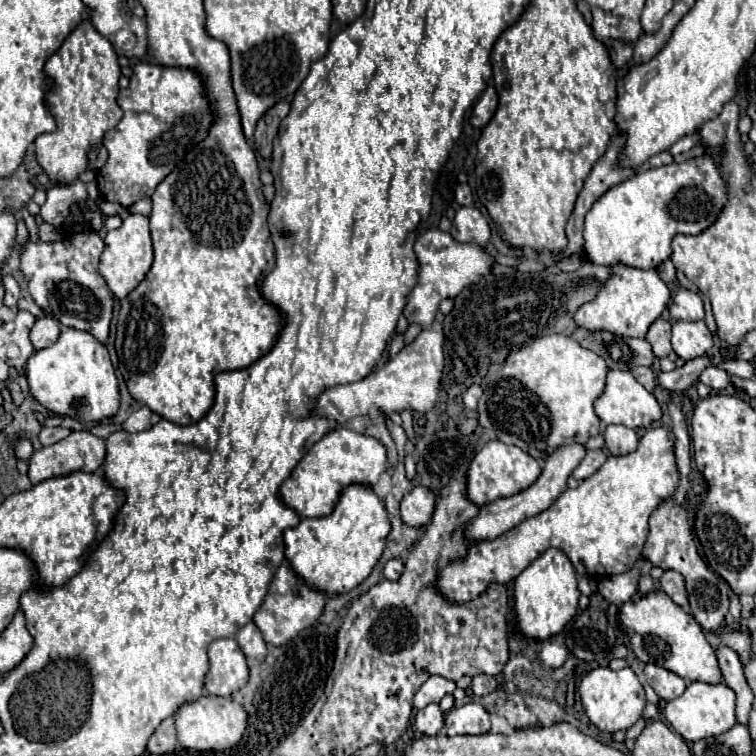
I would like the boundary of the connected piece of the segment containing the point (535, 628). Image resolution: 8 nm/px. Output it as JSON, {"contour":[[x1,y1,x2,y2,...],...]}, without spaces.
{"contour":[[560,549,544,551,514,579,514,629,530,641,544,641,558,635,576,615,580,591,576,587,576,571]]}

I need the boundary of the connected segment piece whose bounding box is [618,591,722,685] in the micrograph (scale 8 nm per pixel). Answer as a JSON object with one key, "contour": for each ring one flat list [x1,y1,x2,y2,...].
{"contour":[[652,591,650,595,640,597,636,603,628,601,620,607,618,621,624,627,624,633,632,641,632,651,642,663,660,665,676,675,680,675,688,685,694,681,702,683,722,683,722,671,718,667,718,659,702,627,694,621,694,617,682,607,678,607,668,595,662,591]]}

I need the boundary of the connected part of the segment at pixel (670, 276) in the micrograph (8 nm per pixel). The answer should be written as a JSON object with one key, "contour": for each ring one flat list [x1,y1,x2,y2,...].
{"contour":[[668,259,668,261,664,261,658,269,658,275,660,275,660,279,664,281,664,283,672,283,672,281,676,281,676,269,674,269,674,263]]}

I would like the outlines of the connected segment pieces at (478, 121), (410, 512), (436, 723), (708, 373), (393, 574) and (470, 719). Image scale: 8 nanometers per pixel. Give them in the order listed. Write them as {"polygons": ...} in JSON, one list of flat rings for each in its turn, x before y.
{"polygons":[[[490,85,490,87,480,95,480,99,474,103,472,115,470,115,470,123,472,123,474,127,484,127,484,125,492,119,496,107,498,107,498,95,496,95,496,89]],[[424,485,414,487,400,503,402,521,412,527,426,527,434,515,436,499,436,493,432,493]],[[430,703,424,709,420,709,416,713,414,725,416,725,416,731,424,733,424,735,440,733,442,727,444,727,444,713,440,711,440,705,438,703]],[[708,367,706,371,702,371,700,375,700,383,712,387,712,389,726,389,730,383,728,383,728,373,724,369,718,369,718,367]],[[390,559,386,565,384,565,384,577,386,579,390,579,390,581,394,581,394,579,398,579,400,577,400,573,402,573,402,569,404,569,404,563,400,561,400,559]],[[480,703,458,705,446,715,448,735,482,735,488,731,490,731,490,715]]]}

